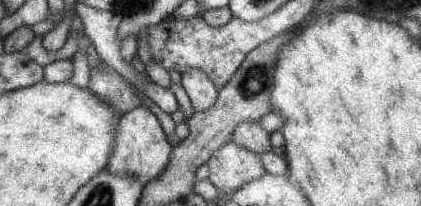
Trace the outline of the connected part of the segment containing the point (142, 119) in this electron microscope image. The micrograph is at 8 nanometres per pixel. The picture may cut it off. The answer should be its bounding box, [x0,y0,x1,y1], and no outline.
[107,107,173,185]

